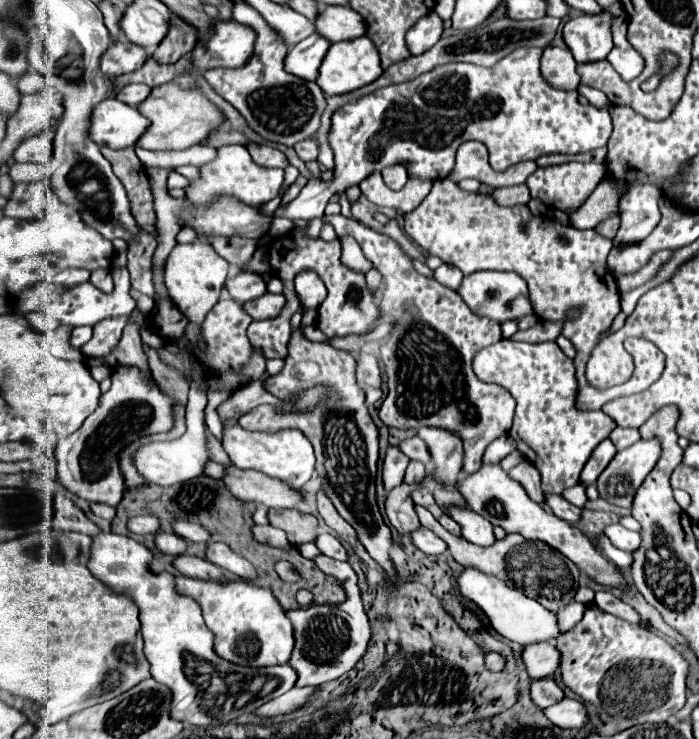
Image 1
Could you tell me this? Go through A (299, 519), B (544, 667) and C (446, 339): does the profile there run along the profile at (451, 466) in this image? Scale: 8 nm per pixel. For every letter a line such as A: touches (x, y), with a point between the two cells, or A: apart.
A: apart
B: apart
C: touches (449, 434)

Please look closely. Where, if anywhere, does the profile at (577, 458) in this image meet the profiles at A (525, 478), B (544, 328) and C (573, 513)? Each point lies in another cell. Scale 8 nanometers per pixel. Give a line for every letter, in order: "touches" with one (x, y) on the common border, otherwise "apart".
A: touches (539, 473)
B: touches (529, 341)
C: touches (552, 493)

